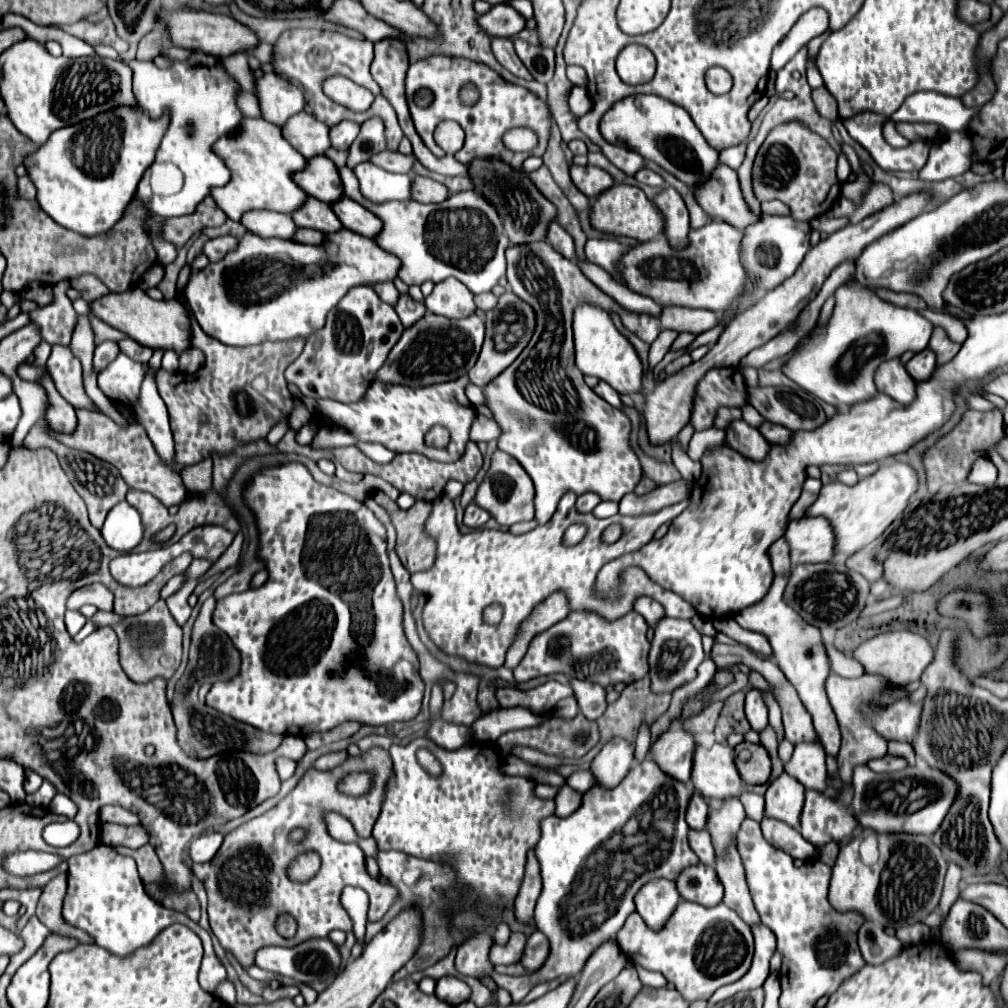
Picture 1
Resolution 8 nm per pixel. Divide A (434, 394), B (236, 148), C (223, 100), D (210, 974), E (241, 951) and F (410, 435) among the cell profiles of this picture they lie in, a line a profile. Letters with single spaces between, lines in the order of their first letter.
A F
B
C
D
E

